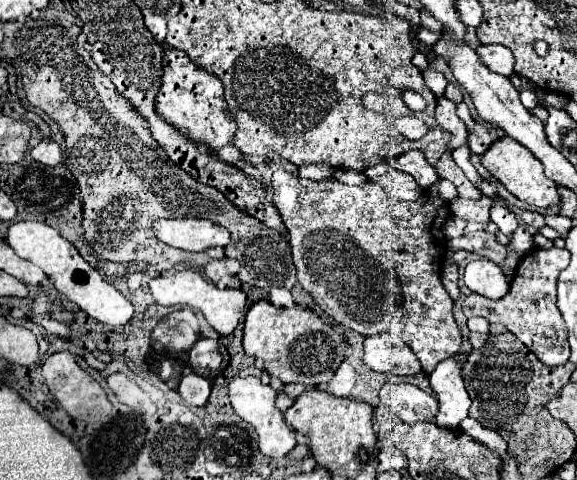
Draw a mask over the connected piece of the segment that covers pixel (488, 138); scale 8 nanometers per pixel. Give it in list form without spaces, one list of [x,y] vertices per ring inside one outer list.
[[[458,103],[458,117],[466,123],[466,129],[468,129],[468,147],[472,149],[472,153],[484,153],[494,141],[506,137],[506,133],[502,129],[486,129],[482,125],[478,125],[472,117],[470,117],[470,111],[464,103]]]

